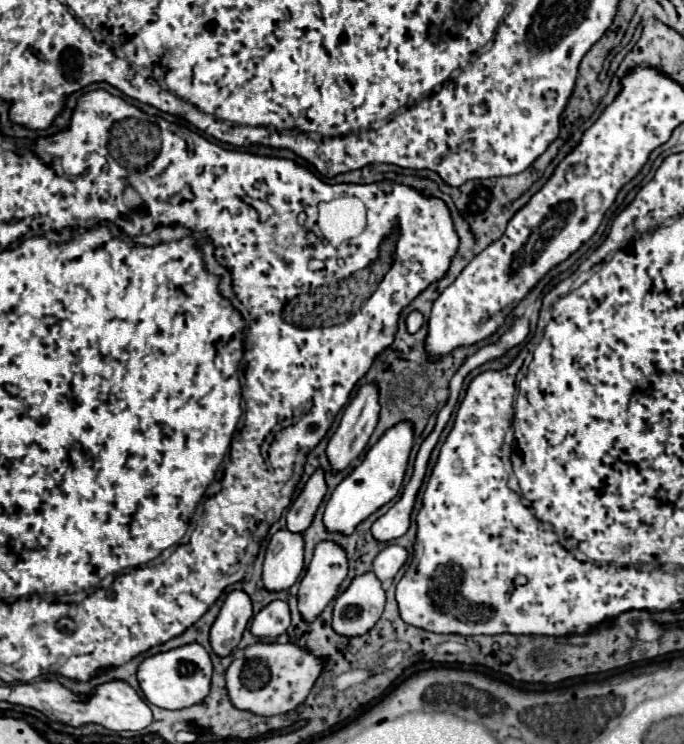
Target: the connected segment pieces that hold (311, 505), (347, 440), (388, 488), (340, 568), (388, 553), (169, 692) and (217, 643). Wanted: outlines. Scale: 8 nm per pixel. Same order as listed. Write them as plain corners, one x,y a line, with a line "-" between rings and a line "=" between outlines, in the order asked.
317,470
307,486
303,488
303,492
297,496
297,500
291,504
289,512
287,512
287,530
289,532
297,532
297,534
303,534
311,522
313,522
313,516
323,500
327,492
327,486
325,486
325,472
323,470
=
363,384
355,396
355,400
347,406
339,428
335,430
335,434
331,436
329,444
327,444
327,460
331,464
331,472
339,474
345,468
349,468
353,464
353,460
359,458
359,454
365,450
369,436
373,434
375,426
377,426
377,416
379,416
379,402
377,402
377,388
375,384
=
401,422
389,428
381,436
381,440
367,452
367,456
359,462
359,466
355,466
355,470
333,490
323,514
325,530
331,534
349,536
365,518
369,518
381,506
391,502
401,490
411,446
413,446
413,426
409,422
=
321,542
299,584
297,608
305,622
313,622
335,598
347,576
345,552
333,542
=
391,544
385,550
381,550
377,554
377,558
373,560
373,572
381,582
393,580
393,576
399,572
399,568
405,564
405,560
407,560
407,550
=
189,644
189,646
181,646
175,650
145,658
137,670
137,678
147,702
159,708
179,710
179,708
199,704
209,694
211,672
213,672
213,666
207,650
201,644
=
233,590
225,598
217,620
211,626
209,642
217,656
221,658
229,656
235,650
251,616
253,616
253,610
251,610
249,596
241,590

